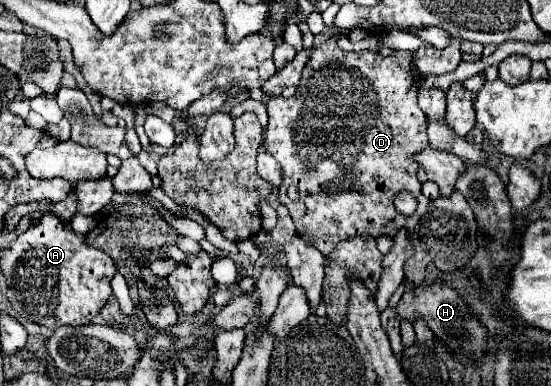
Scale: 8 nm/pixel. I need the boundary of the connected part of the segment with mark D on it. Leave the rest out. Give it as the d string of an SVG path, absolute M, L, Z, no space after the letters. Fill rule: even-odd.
M330 37L312 51L294 97L270 99L266 105L270 123L264 135L264 151L270 153L284 169L280 201L288 207L296 233L312 237L304 241L314 245L324 257L328 257L328 253L340 241L358 235L370 235L374 239L380 235L394 237L400 229L410 233L410 241L416 247L418 235L414 229L430 207L430 199L420 193L420 181L416 179L418 163L412 161L416 153L428 147L428 119L416 103L422 77L418 69L412 67L412 53L408 51L398 51L390 57L382 57L380 53L372 51L346 53L340 51L336 39L338 37ZM290 185L298 189L296 201L288 199L286 195ZM400 191L408 191L418 199L416 215L404 217L396 213L392 201Z

